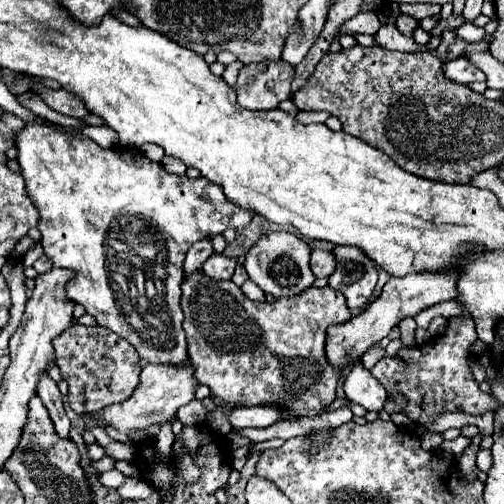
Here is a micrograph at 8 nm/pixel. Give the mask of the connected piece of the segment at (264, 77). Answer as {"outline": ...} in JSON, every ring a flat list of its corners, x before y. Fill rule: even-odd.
{"outline":[[263,60,243,66,233,86,237,92,237,104,245,110,277,108,279,102,291,96,289,86,293,74,293,66,281,60]]}

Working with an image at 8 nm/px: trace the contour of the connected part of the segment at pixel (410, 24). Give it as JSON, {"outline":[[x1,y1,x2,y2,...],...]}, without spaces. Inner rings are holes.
{"outline":[[401,14,399,18,397,18,397,28,405,34,405,36,411,36,411,32,417,28,419,24,411,18,411,16,405,16,405,14]]}

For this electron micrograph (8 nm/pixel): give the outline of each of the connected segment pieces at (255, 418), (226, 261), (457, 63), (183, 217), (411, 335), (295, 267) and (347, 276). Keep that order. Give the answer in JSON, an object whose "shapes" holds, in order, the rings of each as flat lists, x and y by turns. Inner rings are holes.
{"shapes":[[[263,406,231,408,227,412,227,420,233,428,265,428,277,422,279,418,281,412,277,408,263,408]],[[213,254,203,264,203,274,213,278,213,280,231,280,231,276,235,272,235,266,237,266,235,258,227,258,223,254]],[[464,56,448,61,443,65,446,78,459,84,471,84,475,80,485,80,485,74]],[[39,120,35,124,27,124,25,130,21,134,17,134,17,148,19,148,19,156,17,156,17,162,21,166,21,174,27,182,27,190,31,192,31,198,35,202,35,206,39,208,41,212,41,222,39,222,39,230,41,230,41,244,45,248,45,256,51,258,53,266,59,266,59,268,71,268,77,276,73,282,69,282,69,288,67,288,67,294,85,308,87,314,91,314,99,326,105,326,113,332,117,332,123,340,131,342,141,358,141,366,147,366,147,364,167,364,167,366,185,366,187,362,187,338,185,338,185,330,183,330,183,310,181,310,181,282,184,279,183,262,187,251,195,242,199,240,207,240,207,238,213,238,215,234,223,234,227,228,245,228,255,212,253,210,247,210,247,208,241,208,241,206,235,206,231,200,225,198,223,194,223,188,219,184,213,184,213,182,207,182,207,178,199,176,197,180,191,180,187,176,175,176,175,174,169,174,161,164,157,162,151,162,149,158,145,158,139,150,133,150,133,148,101,148,97,146,93,140,69,140,63,132,59,130,53,130,47,126,47,122],[123,264,123,266,129,266,131,270,135,270,133,274,133,282,135,282,135,288,137,292,133,296,129,296,129,314,127,314,127,292,123,290,113,290,113,288,119,288,115,282,119,282,119,278,115,280,115,270,117,266]],[[405,318,399,324,399,330,401,330,403,348,415,348,415,320,413,318]],[[271,232,265,234,245,256,245,270,249,278,273,298,291,298,307,290,315,282,315,274,309,264,311,246,291,232]],[[337,246,333,250,339,258,339,270,329,278,329,286,343,292,349,308,361,308,369,302,369,296,377,284,377,270,361,248]]]}

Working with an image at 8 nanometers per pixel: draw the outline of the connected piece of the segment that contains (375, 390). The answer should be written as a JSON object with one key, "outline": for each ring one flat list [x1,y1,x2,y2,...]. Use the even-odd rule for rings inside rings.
{"outline":[[361,364,353,366,353,370,345,376,345,394,351,402,361,404,365,410,383,410,387,402,387,390,383,384,371,376,369,370,365,370]]}

